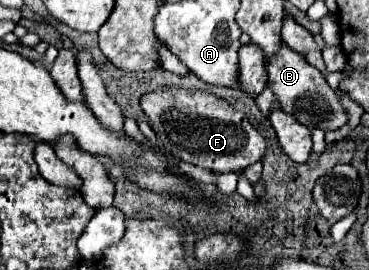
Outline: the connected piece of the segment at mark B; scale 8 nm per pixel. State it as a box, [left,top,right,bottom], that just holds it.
[265,40,347,130]

